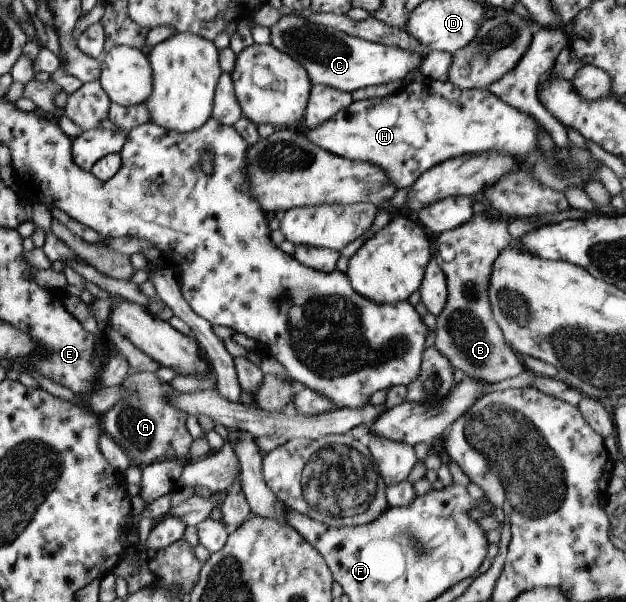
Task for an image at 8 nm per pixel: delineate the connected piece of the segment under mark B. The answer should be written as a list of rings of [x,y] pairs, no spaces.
[[[490,212],[474,214],[472,220],[464,222],[462,226],[456,226],[435,237],[435,249],[433,258],[444,272],[447,281],[447,302],[440,315],[436,318],[436,340],[433,348],[440,352],[455,369],[464,372],[466,378],[480,381],[486,384],[494,384],[508,378],[516,378],[526,370],[520,356],[506,343],[500,326],[494,319],[491,303],[488,295],[490,278],[496,258],[513,242],[513,237],[508,232],[508,223],[495,219]]]

